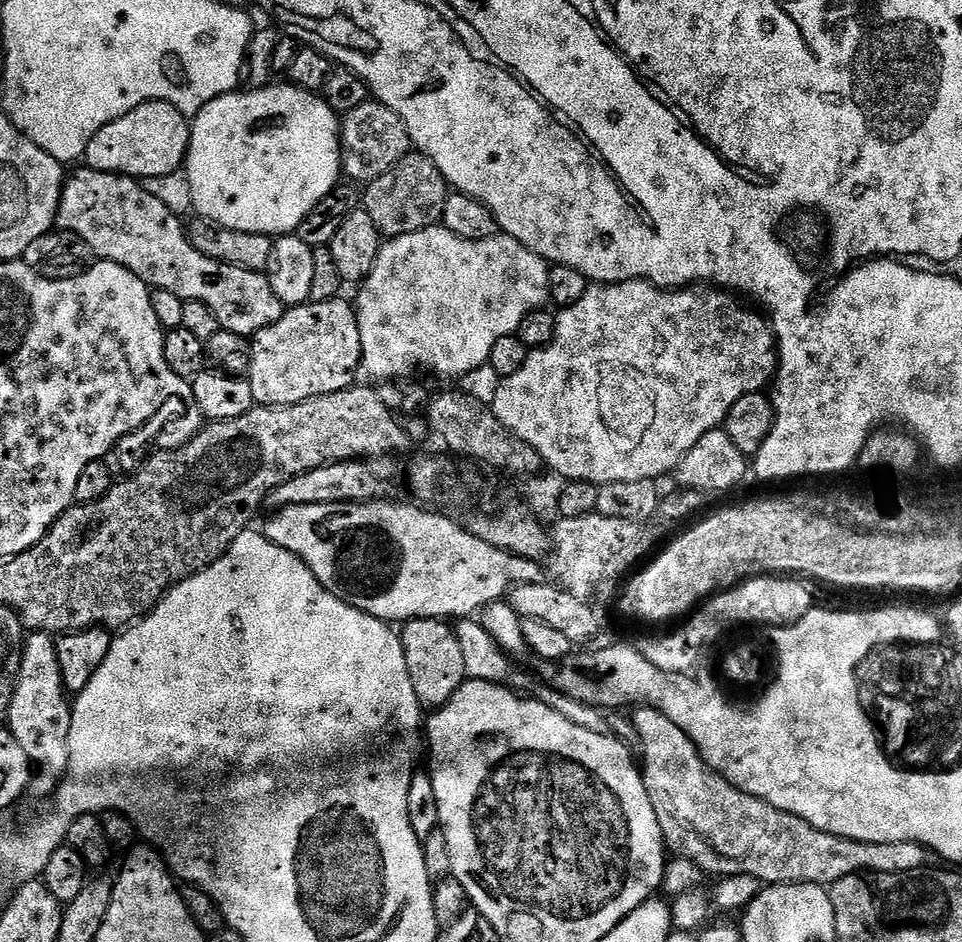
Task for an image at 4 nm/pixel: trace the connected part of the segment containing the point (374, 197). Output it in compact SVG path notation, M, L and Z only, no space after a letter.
M412 150L403 156L386 174L374 178L362 192L362 206L370 214L381 237L391 238L414 234L418 230L437 227L442 221L442 210L450 189L444 175L422 153Z

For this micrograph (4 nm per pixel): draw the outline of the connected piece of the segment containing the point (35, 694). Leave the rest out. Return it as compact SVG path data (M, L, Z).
M32 632L24 642L20 679L16 681L16 689L10 702L6 727L9 732L14 734L14 738L18 738L18 746L22 746L22 750L26 750L28 759L38 769L39 779L40 776L44 780L53 780L53 782L64 779L64 773L68 771L71 721L72 704L69 693L62 682L62 670L58 668L56 641L47 632Z

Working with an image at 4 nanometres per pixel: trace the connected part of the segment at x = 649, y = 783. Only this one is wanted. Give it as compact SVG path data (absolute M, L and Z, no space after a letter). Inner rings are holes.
M647 706L637 707L633 712L636 713L632 716L632 724L636 727L636 736L640 739L641 750L644 751L642 775L644 785L646 786L646 794L650 794L650 802L654 806L654 814L658 814L658 826L664 831L664 842L667 851L673 857L694 862L709 877L723 878L732 875L752 875L754 879L764 886L771 886L773 884L819 884L821 886L831 886L834 882L838 882L838 878L846 878L855 872L905 872L906 870L918 870L929 863L928 856L930 857L930 852L923 844L915 844L914 842L882 842L879 844L878 842L858 842L850 838L835 836L810 826L810 822L806 822L786 810L778 810L774 806L770 806L766 801L759 800L742 790L738 790L700 757L700 752L694 746L691 738L678 726L674 726L674 722L670 722L670 718L666 718L666 714L662 714L656 708L649 708Z

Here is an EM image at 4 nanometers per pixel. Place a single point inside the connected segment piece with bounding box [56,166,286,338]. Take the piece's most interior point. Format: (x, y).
(122, 222)

